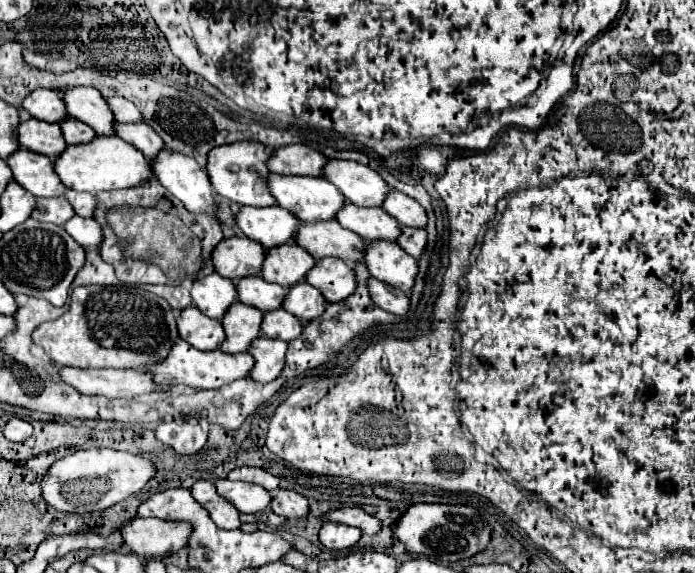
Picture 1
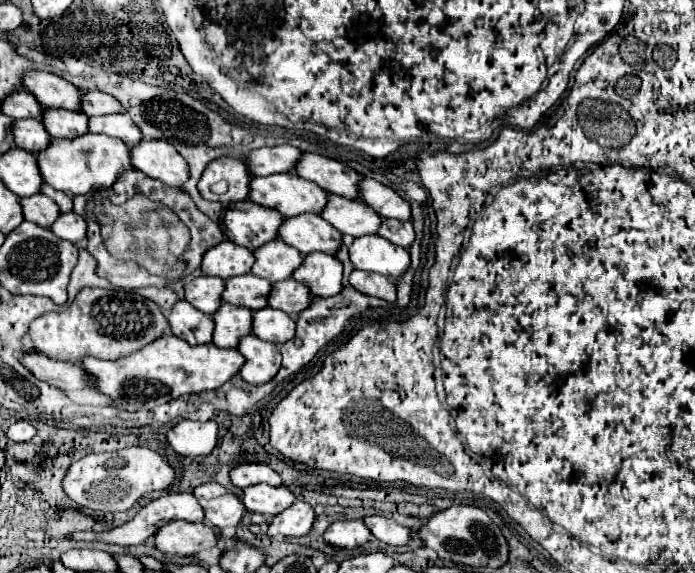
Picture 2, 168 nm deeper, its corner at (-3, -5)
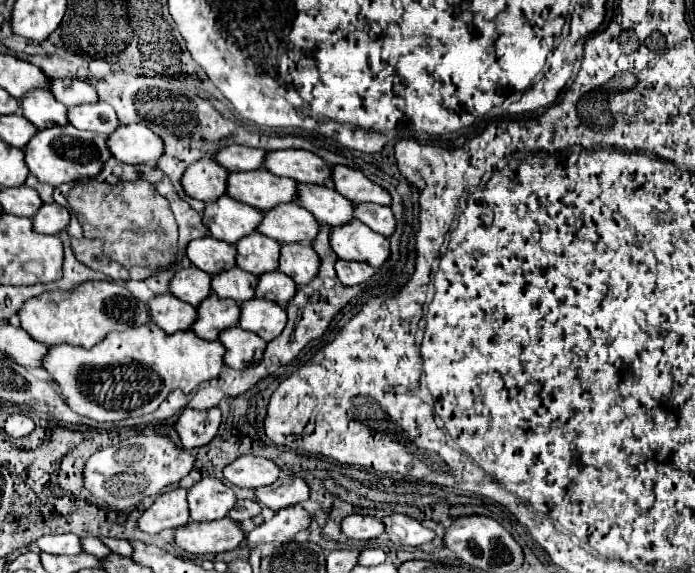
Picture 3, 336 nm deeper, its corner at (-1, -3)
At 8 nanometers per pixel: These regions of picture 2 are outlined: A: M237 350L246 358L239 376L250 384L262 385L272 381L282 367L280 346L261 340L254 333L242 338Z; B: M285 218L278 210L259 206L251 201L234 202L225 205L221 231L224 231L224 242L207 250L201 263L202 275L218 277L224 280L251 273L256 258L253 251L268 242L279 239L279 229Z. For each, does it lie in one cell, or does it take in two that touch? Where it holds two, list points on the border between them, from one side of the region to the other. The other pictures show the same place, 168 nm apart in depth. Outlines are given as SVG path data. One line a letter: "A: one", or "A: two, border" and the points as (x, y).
A: one
B: two, border (226, 238), (240, 245), (253, 250)

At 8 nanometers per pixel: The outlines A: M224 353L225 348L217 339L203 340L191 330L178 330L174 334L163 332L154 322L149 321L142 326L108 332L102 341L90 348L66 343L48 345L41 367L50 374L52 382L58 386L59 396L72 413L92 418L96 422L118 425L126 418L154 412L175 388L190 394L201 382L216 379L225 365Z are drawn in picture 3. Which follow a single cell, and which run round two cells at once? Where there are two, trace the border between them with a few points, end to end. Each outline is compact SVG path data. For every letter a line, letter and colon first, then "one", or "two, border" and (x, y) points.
A: one

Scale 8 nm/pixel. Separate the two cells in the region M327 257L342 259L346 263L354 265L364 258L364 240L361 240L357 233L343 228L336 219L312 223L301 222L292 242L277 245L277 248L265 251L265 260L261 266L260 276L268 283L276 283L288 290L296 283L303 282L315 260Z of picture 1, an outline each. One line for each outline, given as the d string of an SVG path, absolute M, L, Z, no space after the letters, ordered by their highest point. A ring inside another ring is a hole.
M336 219L301 222L292 242L309 252L315 260L334 257L354 265L364 258L364 240L357 233L343 228Z
M294 242L277 245L265 251L265 260L260 276L268 283L281 285L283 289L303 282L313 267L315 258Z

